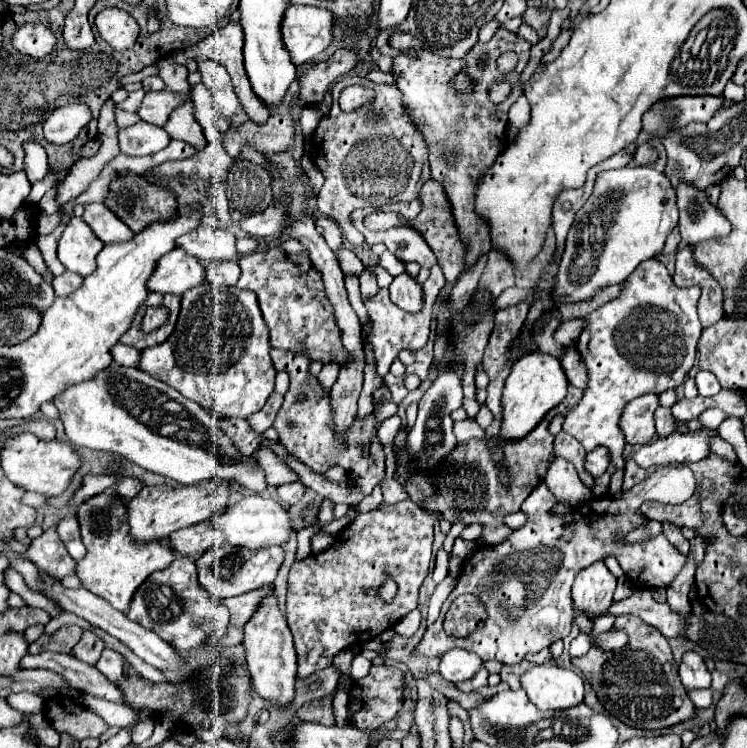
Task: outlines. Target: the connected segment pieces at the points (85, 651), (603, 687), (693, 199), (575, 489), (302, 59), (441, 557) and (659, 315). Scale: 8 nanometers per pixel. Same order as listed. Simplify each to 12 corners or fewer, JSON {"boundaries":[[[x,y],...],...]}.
{"boundaries":[[[85,632],[71,656],[95,666],[103,648],[95,634]],[[633,614],[627,648],[573,660],[605,710],[641,730],[697,708],[667,638]],[[677,190],[683,242],[723,238],[729,220],[705,192]],[[553,456],[545,484],[561,504],[591,500],[575,466]],[[289,6],[281,38],[295,66],[333,40],[325,8]],[[441,548],[436,555],[433,581],[448,575],[449,554]],[[645,260],[577,340],[589,382],[563,428],[623,440],[643,394],[695,364],[701,288]]]}

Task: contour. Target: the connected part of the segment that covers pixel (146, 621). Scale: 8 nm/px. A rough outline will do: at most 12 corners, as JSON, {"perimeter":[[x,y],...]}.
{"perimeter":[[193,558],[151,574],[129,620],[177,648],[221,638],[229,610]]}

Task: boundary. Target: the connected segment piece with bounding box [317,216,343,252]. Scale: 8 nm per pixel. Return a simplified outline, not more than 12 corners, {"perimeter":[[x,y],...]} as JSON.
{"perimeter":[[319,216],[317,226],[333,252],[339,252],[343,234],[333,220]]}

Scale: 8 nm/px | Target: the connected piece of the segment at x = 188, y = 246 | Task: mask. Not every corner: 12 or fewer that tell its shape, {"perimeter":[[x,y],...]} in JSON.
{"perimeter":[[199,226],[177,248],[203,262],[233,260],[237,238]]}

